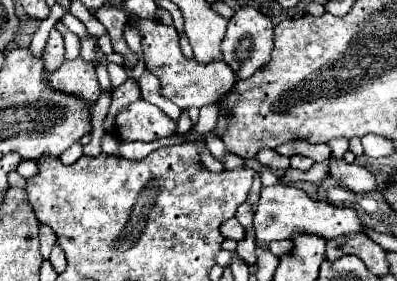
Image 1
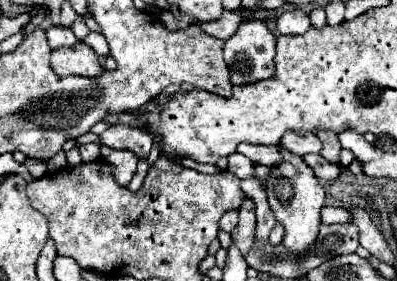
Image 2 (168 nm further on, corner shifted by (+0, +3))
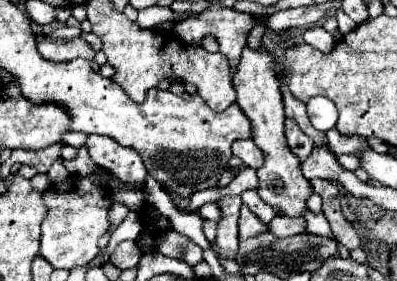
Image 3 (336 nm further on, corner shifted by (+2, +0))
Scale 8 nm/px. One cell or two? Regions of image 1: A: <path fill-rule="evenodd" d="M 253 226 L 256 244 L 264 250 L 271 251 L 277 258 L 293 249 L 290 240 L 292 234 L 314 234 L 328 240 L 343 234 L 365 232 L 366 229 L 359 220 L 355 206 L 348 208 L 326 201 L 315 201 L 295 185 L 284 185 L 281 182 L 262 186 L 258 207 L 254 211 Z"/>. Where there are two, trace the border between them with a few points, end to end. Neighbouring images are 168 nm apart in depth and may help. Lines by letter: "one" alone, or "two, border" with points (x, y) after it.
A: two, border (289, 239), (276, 239), (267, 246), (268, 249)

